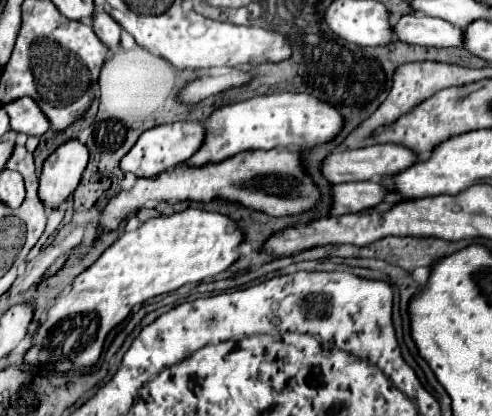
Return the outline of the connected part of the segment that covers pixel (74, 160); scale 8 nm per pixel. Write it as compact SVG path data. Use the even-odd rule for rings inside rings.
M71 139L67 143L63 143L53 155L47 157L47 161L43 165L43 177L39 181L39 199L43 201L45 209L57 209L77 189L81 173L85 171L87 159L89 159L87 149L77 139Z

